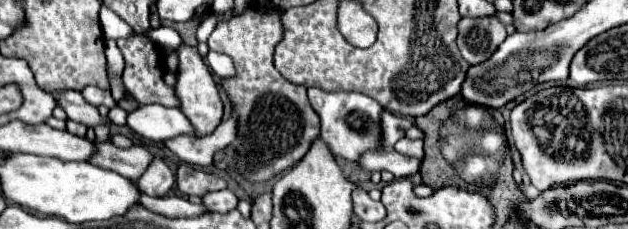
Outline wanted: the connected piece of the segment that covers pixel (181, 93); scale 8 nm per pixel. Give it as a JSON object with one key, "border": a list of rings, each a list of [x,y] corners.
{"border":[[[184,42],[178,48],[178,76],[174,84],[174,94],[180,100],[180,110],[186,114],[198,136],[208,136],[210,132],[216,130],[216,126],[220,124],[220,96],[218,96],[216,82],[212,80],[210,70],[204,64],[198,50],[186,46]]]}

